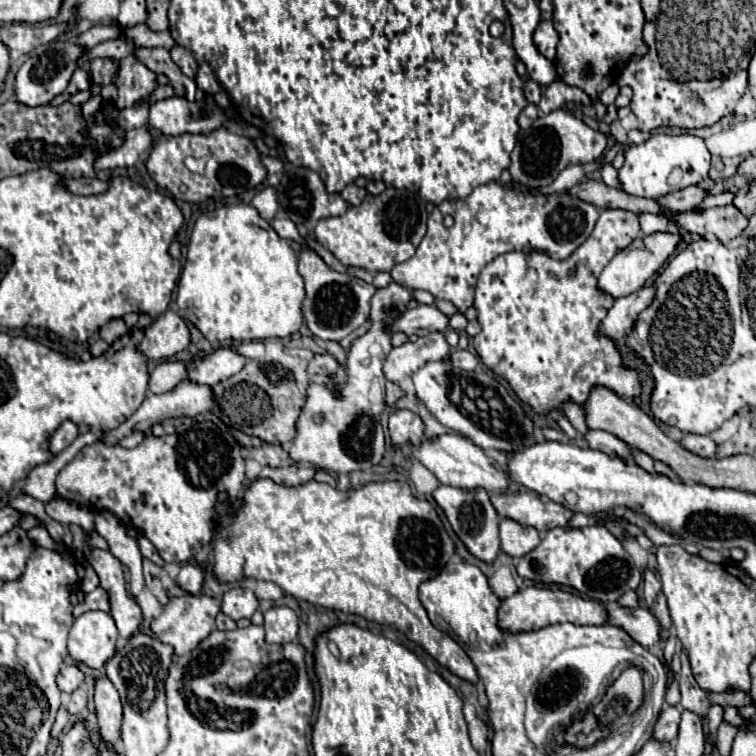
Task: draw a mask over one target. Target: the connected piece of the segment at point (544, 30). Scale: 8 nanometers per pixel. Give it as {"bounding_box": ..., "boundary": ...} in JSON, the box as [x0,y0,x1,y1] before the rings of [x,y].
{"bounding_box":[533,22,559,60],"boundary":[[[541,22],[535,30],[535,36],[533,36],[533,42],[537,46],[537,50],[549,58],[549,60],[555,60],[555,50],[557,50],[557,42],[559,42],[559,34],[557,30],[553,28],[553,22]]]}

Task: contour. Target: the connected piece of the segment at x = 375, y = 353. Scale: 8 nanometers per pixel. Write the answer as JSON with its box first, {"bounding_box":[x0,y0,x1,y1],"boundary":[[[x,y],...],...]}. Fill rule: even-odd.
{"bounding_box":[287,282,413,472],"boundary":[[[389,282],[385,288],[379,288],[371,298],[369,312],[369,330],[351,342],[347,350],[345,380],[335,380],[329,376],[327,382],[317,384],[309,382],[307,398],[299,412],[295,424],[295,438],[287,450],[289,458],[297,464],[313,464],[319,470],[327,472],[353,472],[353,470],[371,470],[377,466],[385,452],[385,436],[379,422],[381,412],[385,410],[385,376],[383,376],[383,358],[391,350],[391,324],[407,312],[407,304],[413,298],[413,290]]]}

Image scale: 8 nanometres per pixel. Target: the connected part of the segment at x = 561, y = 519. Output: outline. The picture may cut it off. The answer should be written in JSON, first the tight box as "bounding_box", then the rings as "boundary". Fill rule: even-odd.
{"bounding_box":[489,490,573,532],"boundary":[[[523,490],[523,494],[489,494],[489,498],[499,518],[515,520],[521,526],[533,526],[539,532],[545,532],[547,528],[551,530],[555,526],[565,526],[573,516],[573,512],[565,506],[543,500],[527,490]]]}

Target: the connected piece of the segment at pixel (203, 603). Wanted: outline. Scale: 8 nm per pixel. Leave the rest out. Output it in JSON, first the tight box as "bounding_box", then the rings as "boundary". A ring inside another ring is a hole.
{"bounding_box":[151,594,221,656],"boundary":[[[185,594],[181,598],[173,598],[165,608],[163,614],[157,616],[151,622],[151,630],[157,634],[157,638],[169,646],[173,646],[177,656],[183,656],[191,650],[195,650],[195,646],[207,638],[211,634],[211,630],[215,628],[215,616],[221,610],[221,602],[217,602],[215,598],[209,596],[193,596],[193,594]]]}

